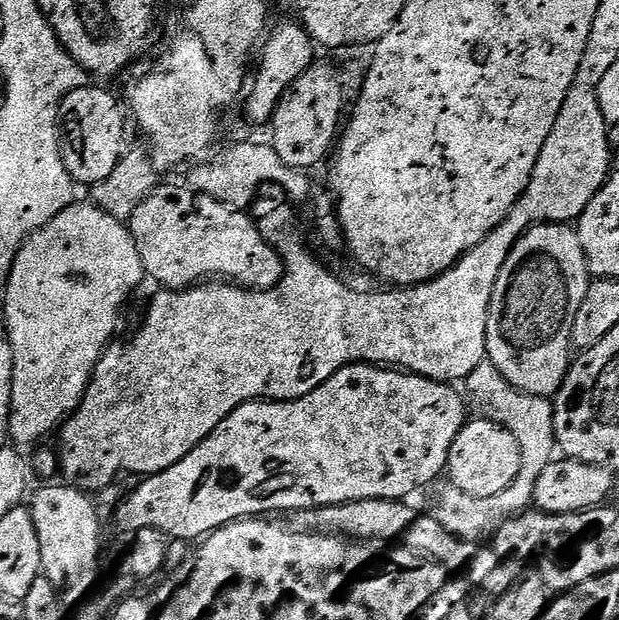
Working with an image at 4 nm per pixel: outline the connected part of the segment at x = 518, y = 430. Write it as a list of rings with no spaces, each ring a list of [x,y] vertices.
[[[489,361],[482,362],[480,367],[472,371],[472,375],[466,377],[464,389],[471,402],[475,402],[483,412],[481,414],[489,421],[504,425],[520,448],[520,470],[499,495],[476,499],[475,496],[464,495],[464,491],[455,485],[447,484],[436,497],[432,516],[437,522],[450,534],[464,538],[465,541],[477,542],[482,539],[484,529],[488,531],[495,528],[507,517],[517,516],[533,504],[534,487],[540,474],[556,455],[554,407],[549,398],[532,396],[531,393],[514,389]]]

